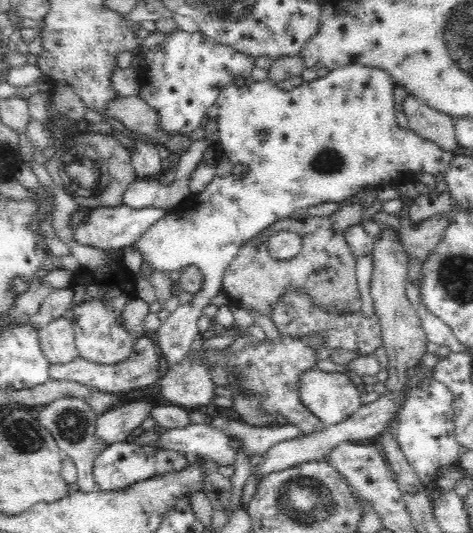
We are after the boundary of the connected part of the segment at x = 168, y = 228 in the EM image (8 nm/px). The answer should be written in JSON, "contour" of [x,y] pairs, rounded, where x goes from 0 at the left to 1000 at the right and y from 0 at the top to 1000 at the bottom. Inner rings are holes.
{"contour":[[[729,122],[706,128],[681,146],[643,152],[615,171],[594,171],[567,146],[550,154],[529,148],[512,163],[484,156],[467,167],[455,193],[436,208],[438,220],[459,227],[463,244],[463,263],[455,270],[457,336],[419,364],[425,381],[404,385],[408,392],[395,385],[400,400],[391,400],[387,388],[378,400],[372,394],[357,398],[277,460],[302,478],[302,490],[321,497],[323,507],[362,510],[416,499],[429,514],[425,546],[412,550],[404,568],[378,572],[326,627],[355,692],[370,681],[383,681],[383,674],[400,662],[404,642],[423,625],[416,617],[421,597],[469,540],[478,501],[501,482],[510,463],[552,433],[630,394],[674,381],[721,381],[776,351],[825,345],[856,325],[905,325],[920,332],[949,317],[958,285],[937,283],[922,268],[890,261],[875,246],[839,233],[839,199],[829,173],[835,163],[812,129]],[[552,242],[560,248],[556,257],[550,257]],[[499,310],[518,311],[522,326],[514,332],[493,328]]]}

